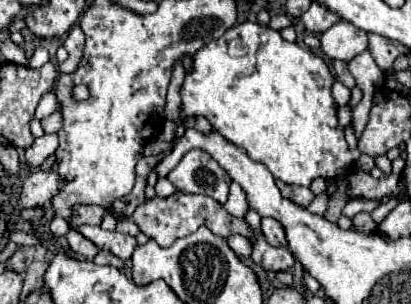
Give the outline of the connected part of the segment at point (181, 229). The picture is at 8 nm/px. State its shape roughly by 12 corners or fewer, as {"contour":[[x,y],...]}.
{"contour":[[175,193],[145,201],[131,221],[169,247],[201,225],[223,239],[241,233],[245,219],[205,195]]}

